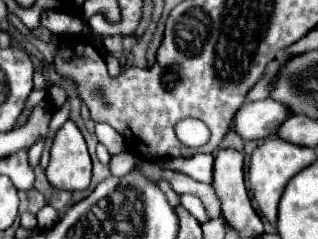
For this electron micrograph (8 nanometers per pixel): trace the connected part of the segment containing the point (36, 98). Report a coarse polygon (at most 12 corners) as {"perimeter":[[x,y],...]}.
{"perimeter":[[33,90],[25,102],[17,126],[27,122],[31,110],[45,100],[47,92]]}

